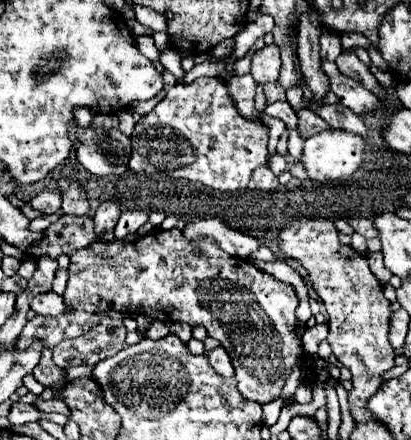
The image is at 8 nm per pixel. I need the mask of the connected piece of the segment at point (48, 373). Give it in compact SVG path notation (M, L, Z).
M44 348L42 352L42 358L40 358L40 364L34 368L34 376L40 384L44 386L52 386L56 388L56 398L62 398L62 388L64 388L64 370L62 368L56 368L56 364L52 362L52 356L50 356L50 348Z

